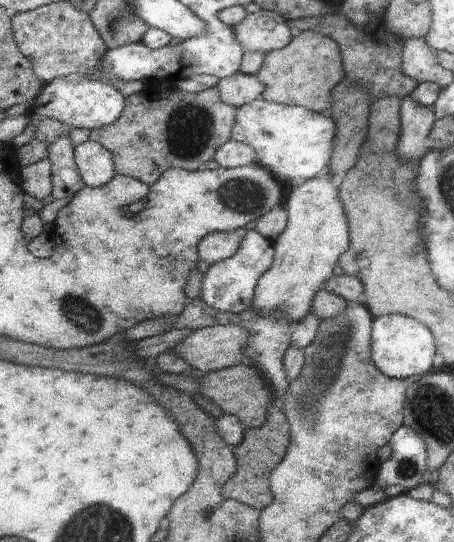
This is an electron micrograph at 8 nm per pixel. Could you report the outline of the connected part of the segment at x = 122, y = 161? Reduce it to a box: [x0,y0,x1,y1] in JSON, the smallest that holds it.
[90,84,236,185]

